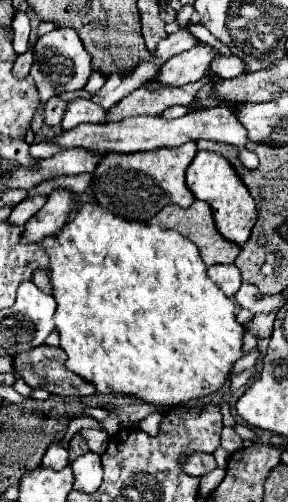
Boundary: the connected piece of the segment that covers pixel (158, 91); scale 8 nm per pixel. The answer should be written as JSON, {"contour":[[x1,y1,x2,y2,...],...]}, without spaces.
{"contour":[[203,76,193,84,185,84,181,88,137,88,129,96,125,96,119,104,109,108,109,122,119,122,127,116,159,116,173,104,191,104,195,94,209,84,211,76]]}

